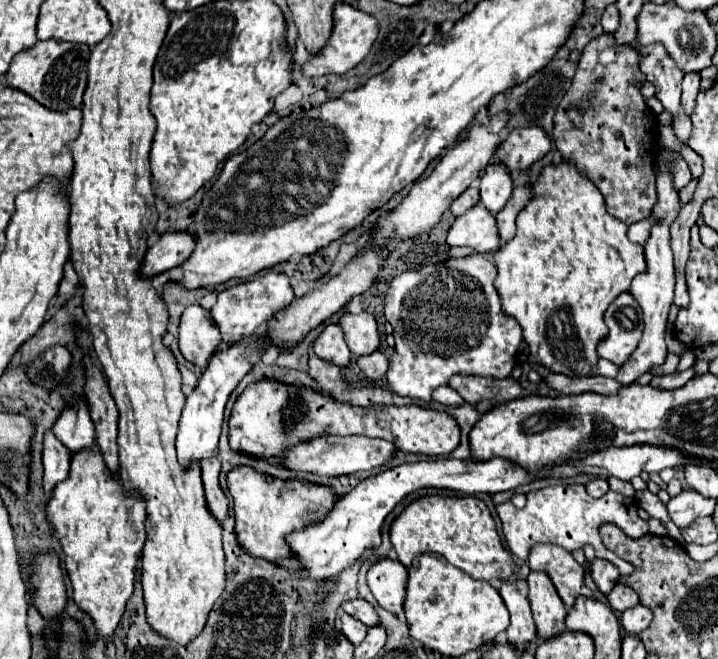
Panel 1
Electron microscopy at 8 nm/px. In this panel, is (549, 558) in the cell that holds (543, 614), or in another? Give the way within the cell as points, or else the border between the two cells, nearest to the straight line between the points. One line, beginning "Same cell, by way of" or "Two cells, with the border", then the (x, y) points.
Two cells, with the border (531, 572), (546, 573), (553, 582), (558, 596), (561, 597), (561, 601), (569, 609)

